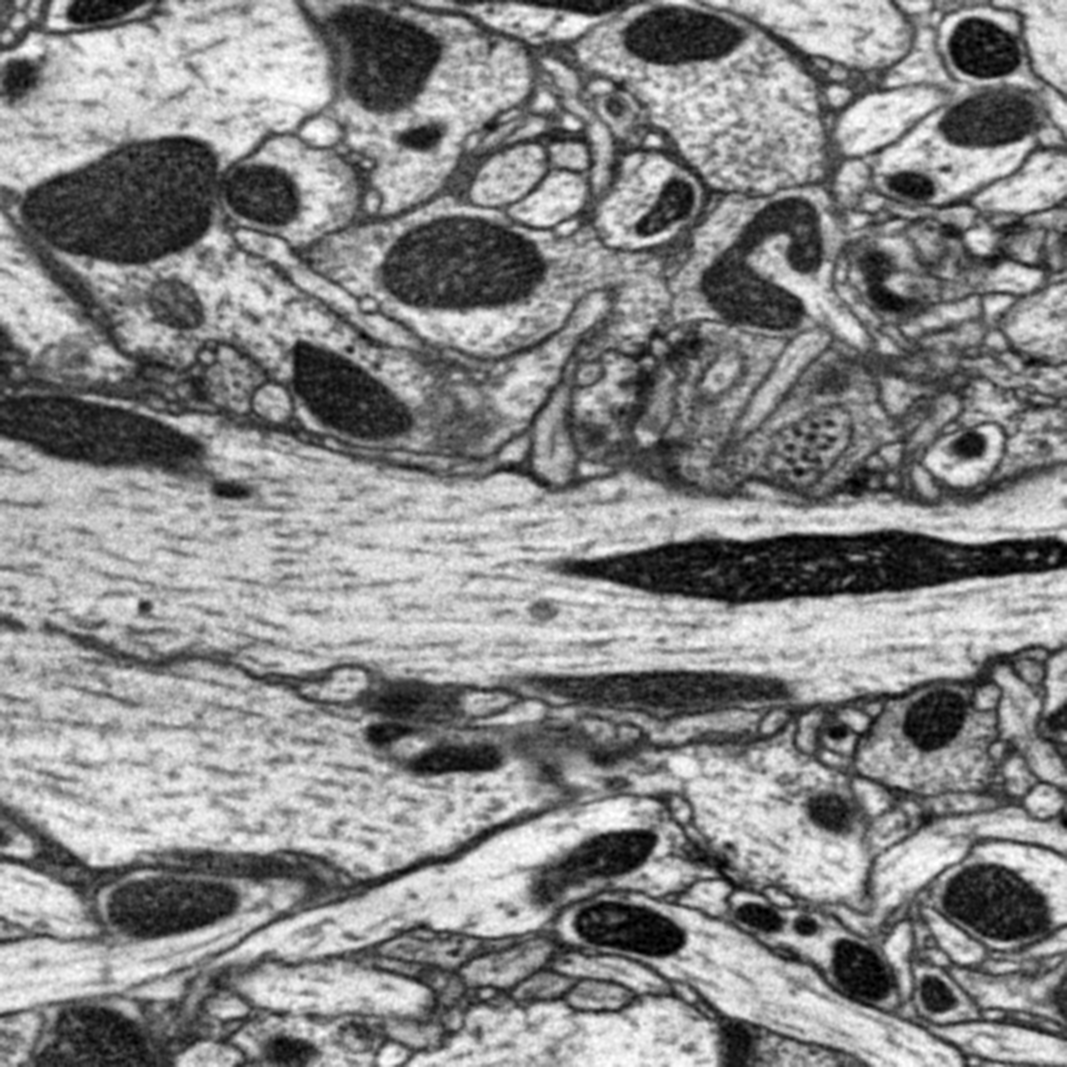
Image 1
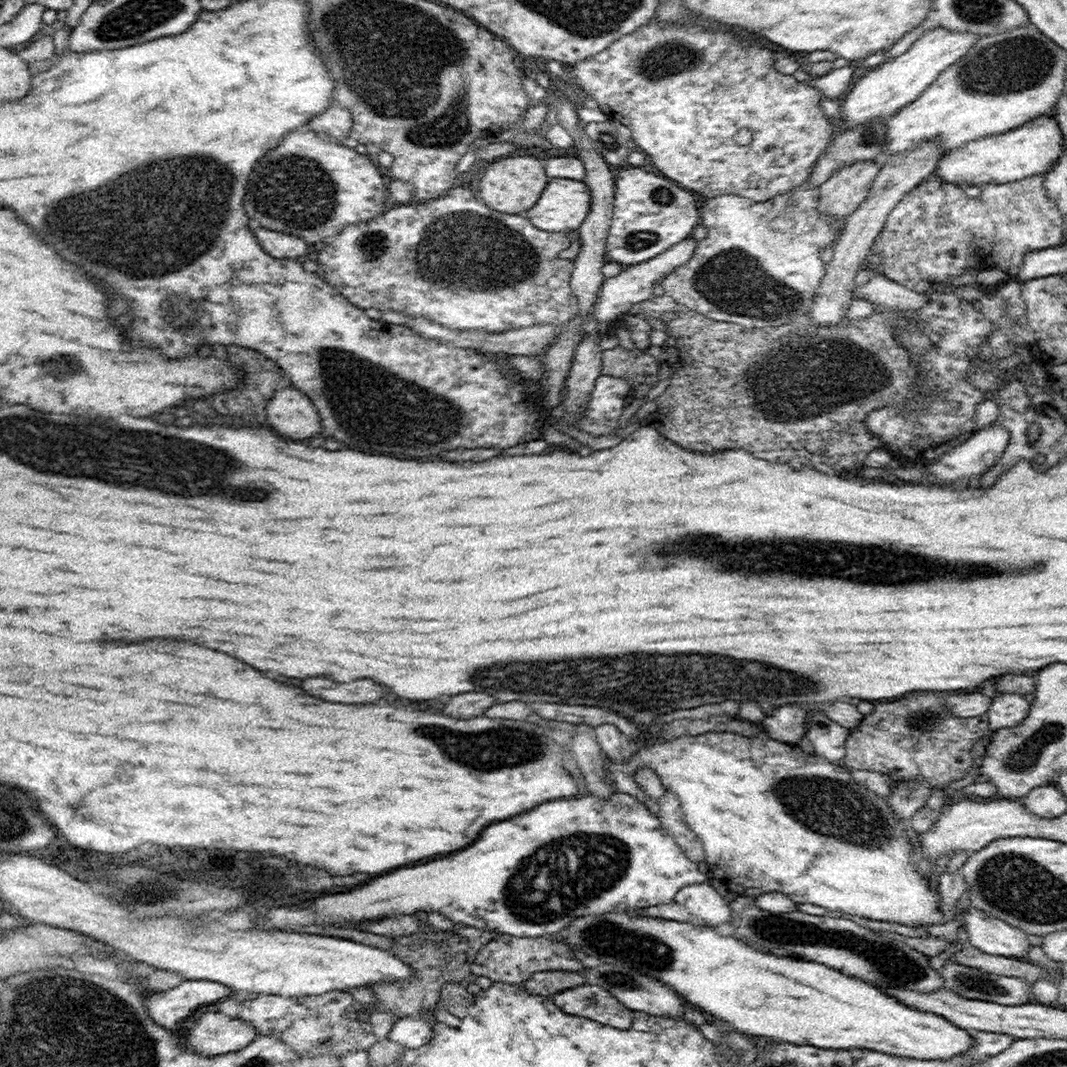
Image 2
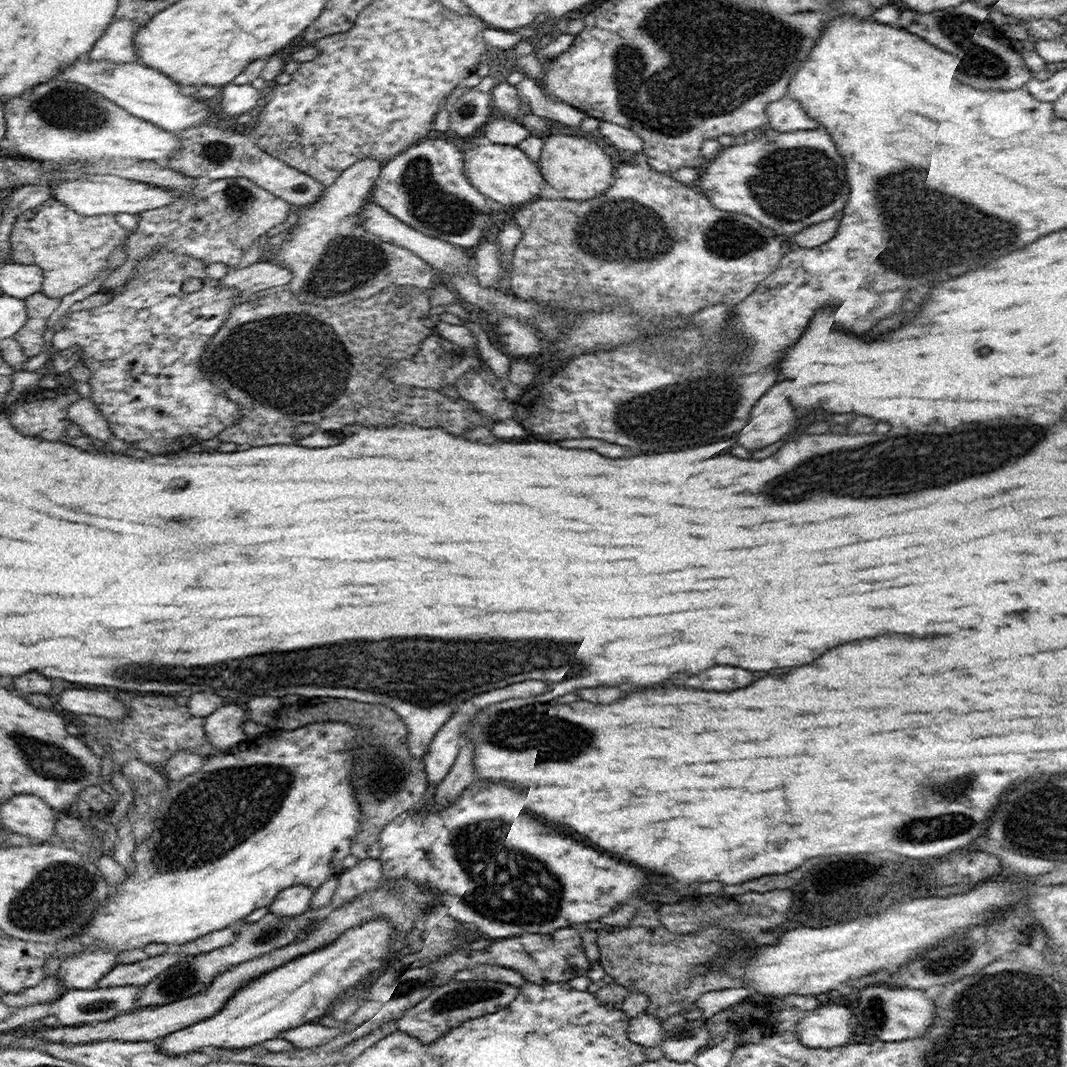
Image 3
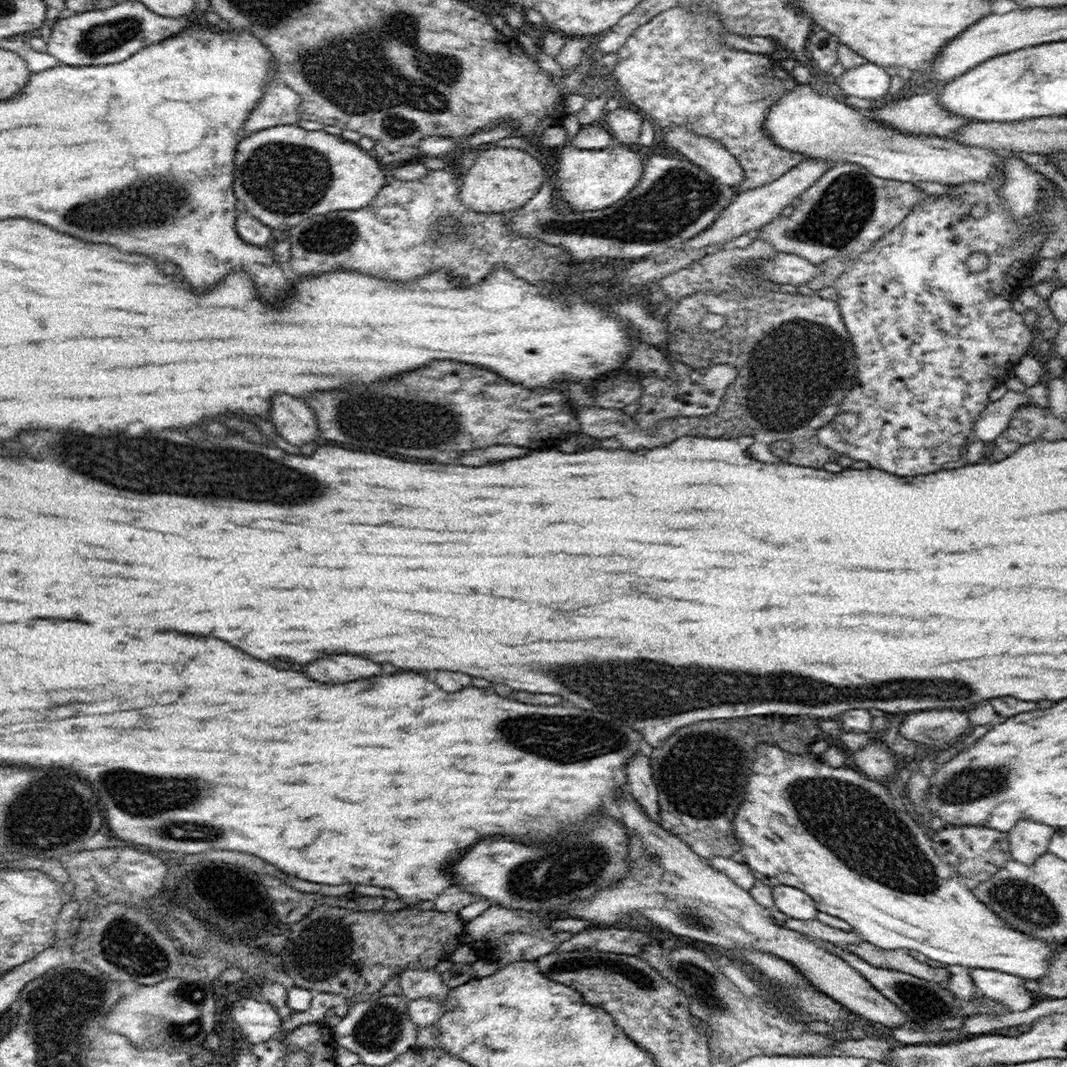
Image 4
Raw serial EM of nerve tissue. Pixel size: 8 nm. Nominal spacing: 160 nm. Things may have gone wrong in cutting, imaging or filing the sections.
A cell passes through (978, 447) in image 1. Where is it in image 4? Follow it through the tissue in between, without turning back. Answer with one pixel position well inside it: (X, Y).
(996, 418)

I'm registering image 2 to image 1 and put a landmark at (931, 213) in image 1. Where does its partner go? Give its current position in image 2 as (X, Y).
(933, 187)

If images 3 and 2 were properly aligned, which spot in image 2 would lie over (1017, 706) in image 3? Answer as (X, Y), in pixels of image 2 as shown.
(27, 691)

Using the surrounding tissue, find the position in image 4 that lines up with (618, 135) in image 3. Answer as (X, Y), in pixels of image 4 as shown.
(461, 141)

